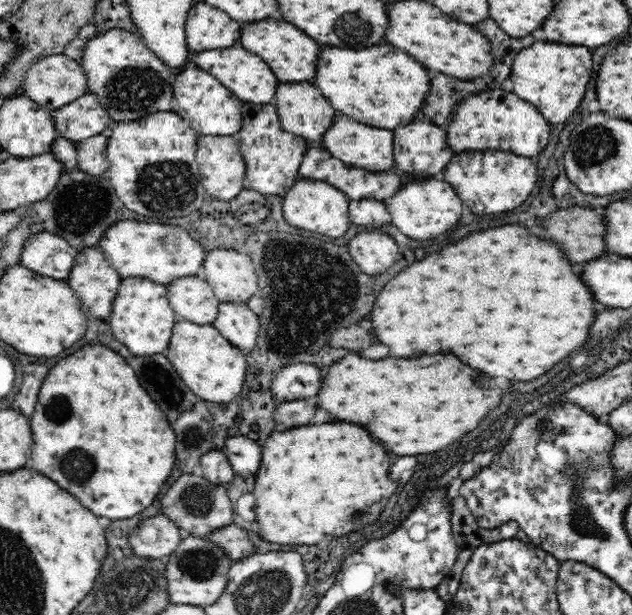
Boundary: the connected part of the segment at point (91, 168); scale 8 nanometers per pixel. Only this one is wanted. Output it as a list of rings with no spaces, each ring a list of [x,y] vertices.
[[[100,133],[75,144],[77,148],[77,164],[80,170],[88,174],[108,173],[109,162],[106,156],[108,136]]]

